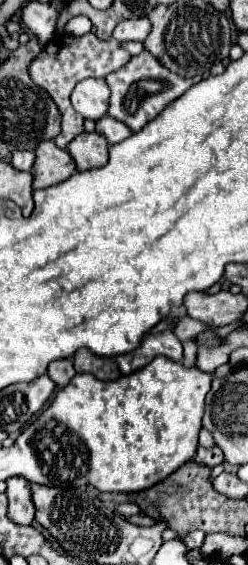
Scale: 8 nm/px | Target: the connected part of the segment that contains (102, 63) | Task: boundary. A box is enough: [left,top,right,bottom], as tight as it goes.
[29,32,131,149]

